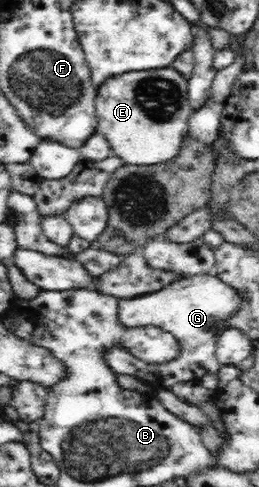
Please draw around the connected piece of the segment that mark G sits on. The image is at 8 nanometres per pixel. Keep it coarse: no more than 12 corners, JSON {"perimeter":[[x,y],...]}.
{"perimeter":[[214,273],[118,299],[126,331],[173,335],[180,356],[148,364],[112,345],[116,375],[170,388],[217,374],[221,329],[242,296]]}

